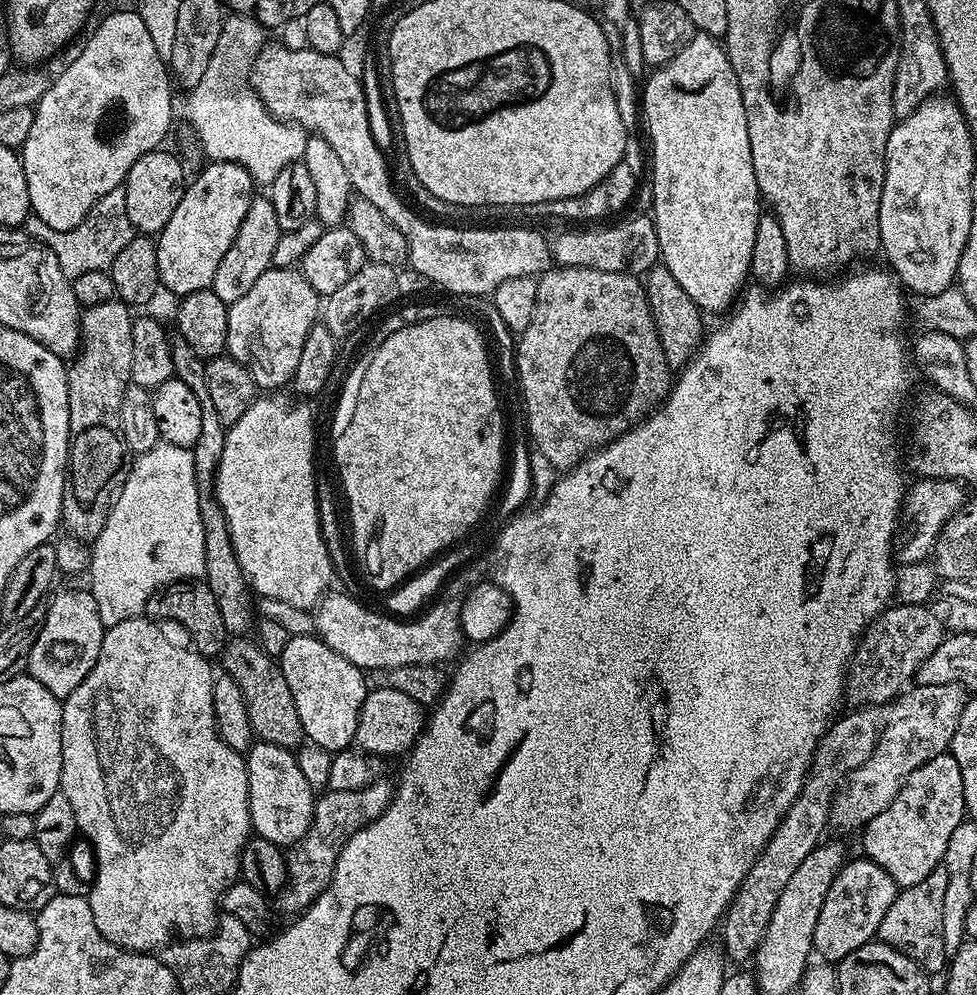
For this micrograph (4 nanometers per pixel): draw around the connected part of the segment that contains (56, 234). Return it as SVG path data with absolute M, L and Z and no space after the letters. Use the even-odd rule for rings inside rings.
M123 187L110 190L110 194L98 198L98 202L94 202L94 206L86 214L86 218L82 218L82 222L78 222L78 226L70 230L63 232L51 229L50 226L46 226L46 222L35 218L27 221L27 228L32 235L29 237L45 244L54 254L54 258L58 258L62 274L69 278L87 274L90 270L111 269L114 258L118 258L118 253L122 251L122 246L126 246L126 242L130 242L134 235L130 214L126 214L126 194Z

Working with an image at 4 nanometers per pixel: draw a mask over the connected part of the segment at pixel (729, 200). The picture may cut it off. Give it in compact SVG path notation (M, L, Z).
M697 31L672 60L653 67L651 72L652 77L642 84L642 120L648 123L648 140L652 143L650 181L654 200L650 215L656 223L660 260L674 274L682 290L694 298L701 313L727 313L735 298L737 301L744 279L749 279L754 230L762 215L762 197L750 158L742 90L723 43L702 31Z

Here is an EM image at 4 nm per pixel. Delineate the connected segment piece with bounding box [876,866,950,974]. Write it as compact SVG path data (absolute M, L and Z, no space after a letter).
M943 866L930 870L930 874L922 878L922 882L914 882L914 886L899 889L890 910L886 910L886 918L882 918L882 926L878 926L876 931L879 943L888 944L894 950L906 954L906 958L918 962L929 974L943 973L950 960L942 934L944 895L946 895L946 870Z

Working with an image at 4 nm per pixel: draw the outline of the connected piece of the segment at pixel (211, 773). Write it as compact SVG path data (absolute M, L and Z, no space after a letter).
M143 615L118 622L118 626L107 629L102 638L102 650L98 650L98 662L82 686L70 695L63 697L62 703L62 774L60 791L70 800L74 810L76 827L92 843L92 852L96 855L96 881L91 881L86 892L88 911L94 914L94 926L110 942L127 952L155 953L174 938L193 940L211 936L216 931L218 909L221 907L221 896L240 876L240 855L244 844L250 839L252 819L248 805L248 783L246 782L245 757L239 752L230 750L216 729L214 722L214 698L212 681L214 671L209 657L204 656L187 643L175 644L161 625Z

